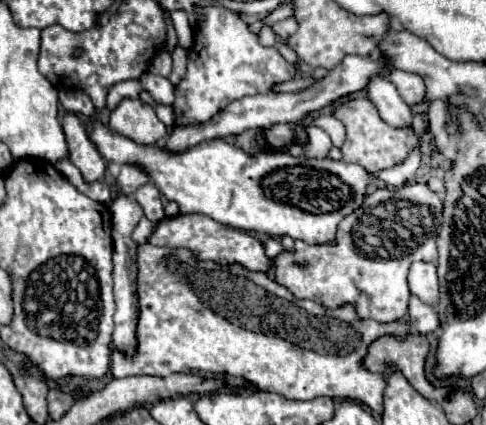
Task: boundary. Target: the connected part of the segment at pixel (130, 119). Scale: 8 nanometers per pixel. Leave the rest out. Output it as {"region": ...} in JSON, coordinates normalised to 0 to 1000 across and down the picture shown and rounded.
{"region":[[[253,231],[228,264],[224,301],[290,339],[327,339],[344,320],[344,301],[323,278],[319,259],[307,245],[270,231]]]}

